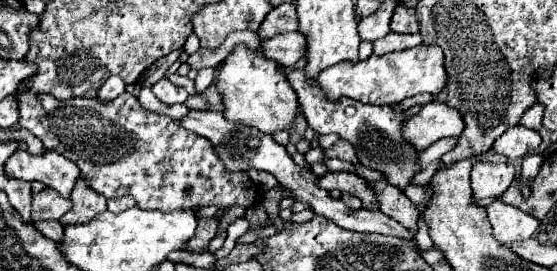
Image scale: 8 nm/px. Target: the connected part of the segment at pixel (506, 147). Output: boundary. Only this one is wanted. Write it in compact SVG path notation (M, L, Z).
M515 125L513 129L507 129L499 141L495 141L493 151L505 155L509 161L517 161L529 153L533 153L541 143L541 135L533 129Z

